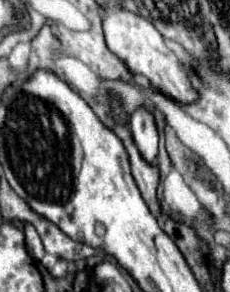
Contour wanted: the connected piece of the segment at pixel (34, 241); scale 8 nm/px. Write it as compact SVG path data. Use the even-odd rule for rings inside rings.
M24 227L24 235L26 235L26 247L28 247L28 253L40 261L42 255L44 255L44 247L42 247L42 241L40 237L36 235L36 229L34 227Z

